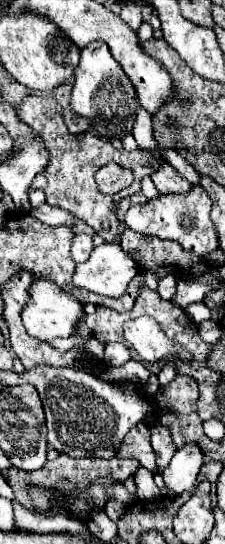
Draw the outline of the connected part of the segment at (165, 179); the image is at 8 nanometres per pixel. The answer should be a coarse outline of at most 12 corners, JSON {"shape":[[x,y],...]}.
{"shape":[[168,161],[152,181],[160,193],[186,193],[192,187]]}

